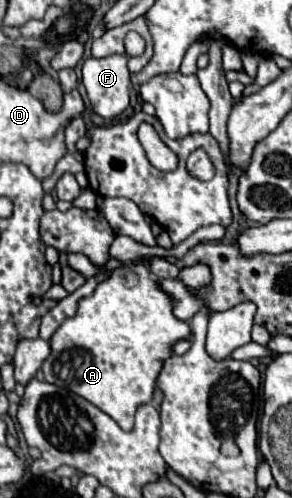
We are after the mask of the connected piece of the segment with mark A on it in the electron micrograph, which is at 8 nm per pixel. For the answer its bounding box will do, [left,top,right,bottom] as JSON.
[42,262,192,432]

